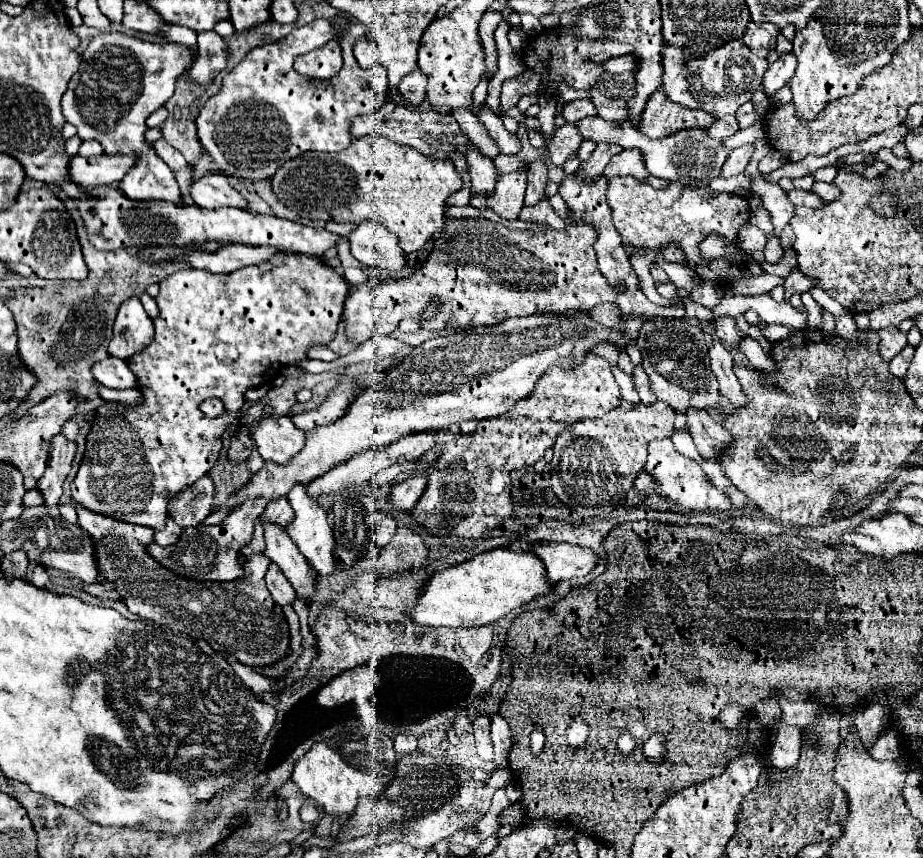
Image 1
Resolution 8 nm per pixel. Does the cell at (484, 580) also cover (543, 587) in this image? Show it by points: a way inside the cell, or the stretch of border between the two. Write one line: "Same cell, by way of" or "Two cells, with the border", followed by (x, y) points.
Same cell, by way of (486, 573)

